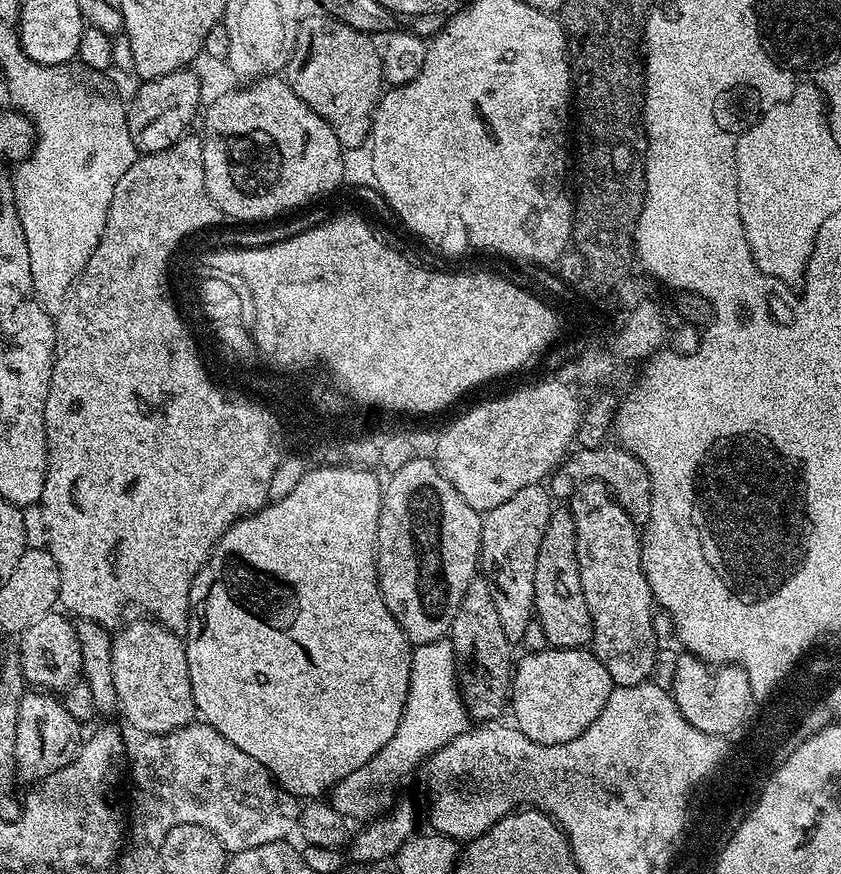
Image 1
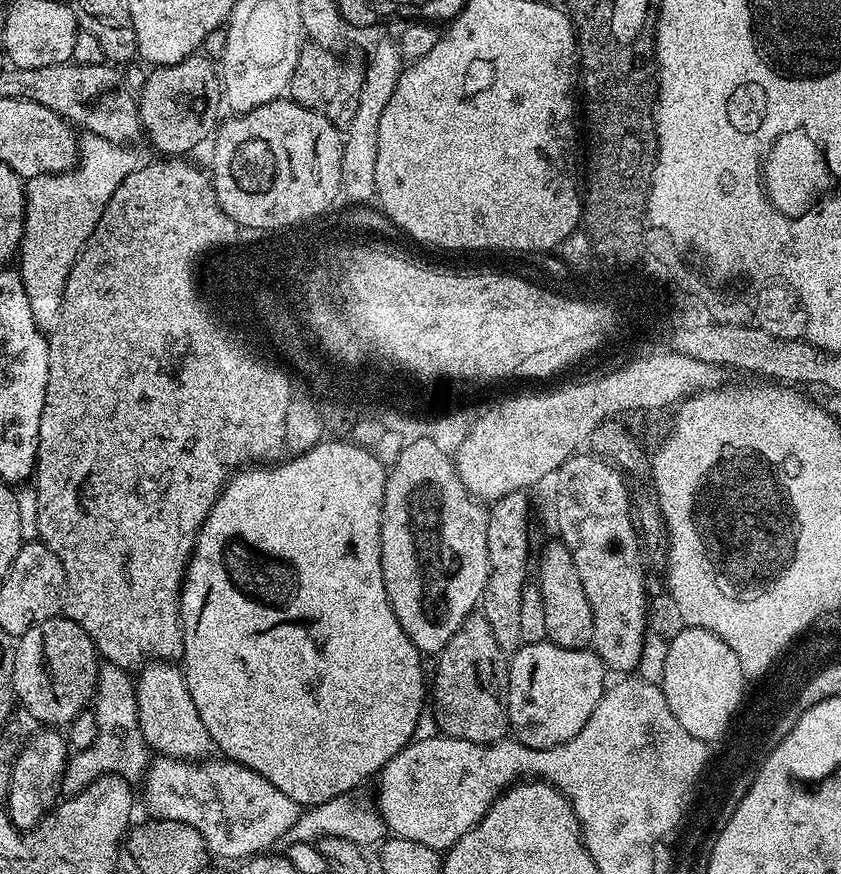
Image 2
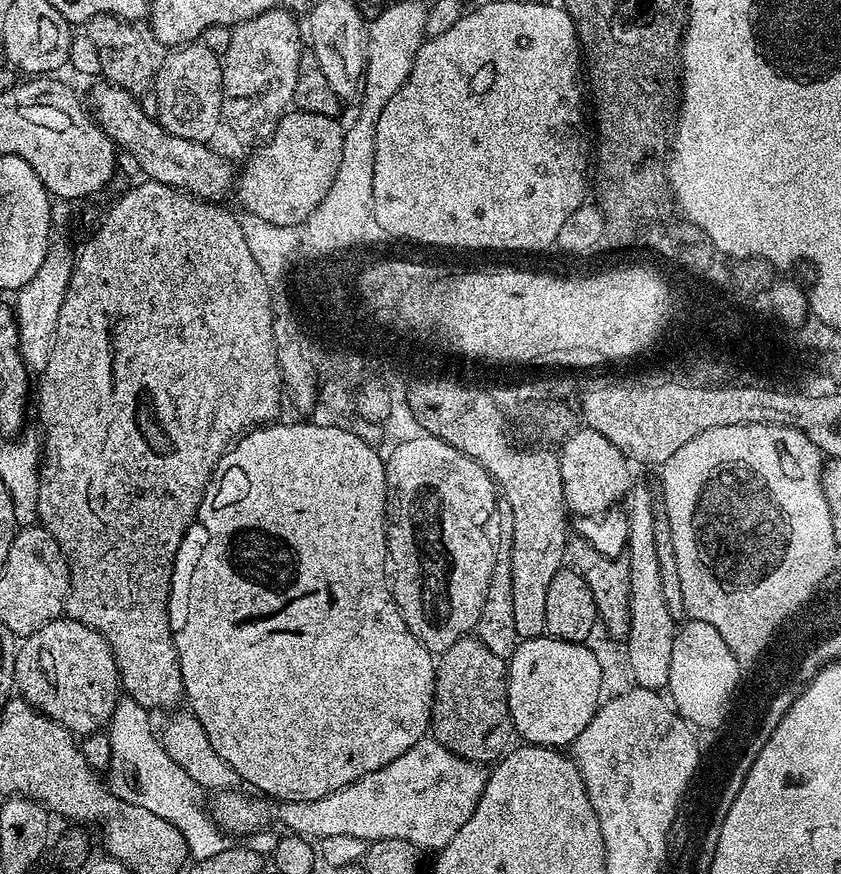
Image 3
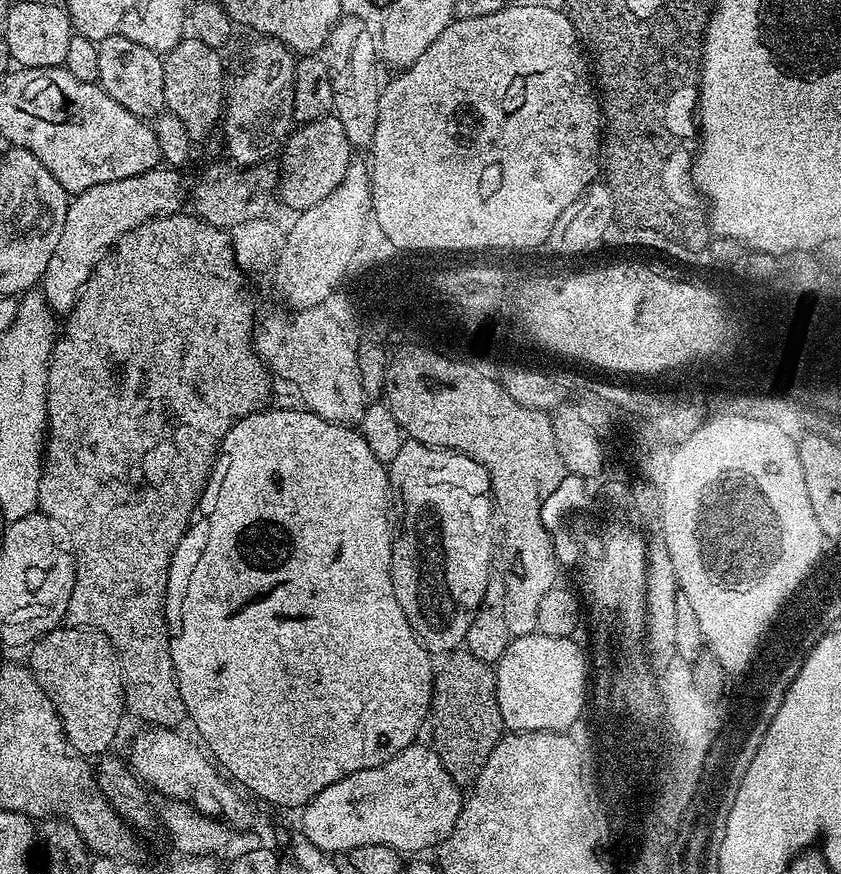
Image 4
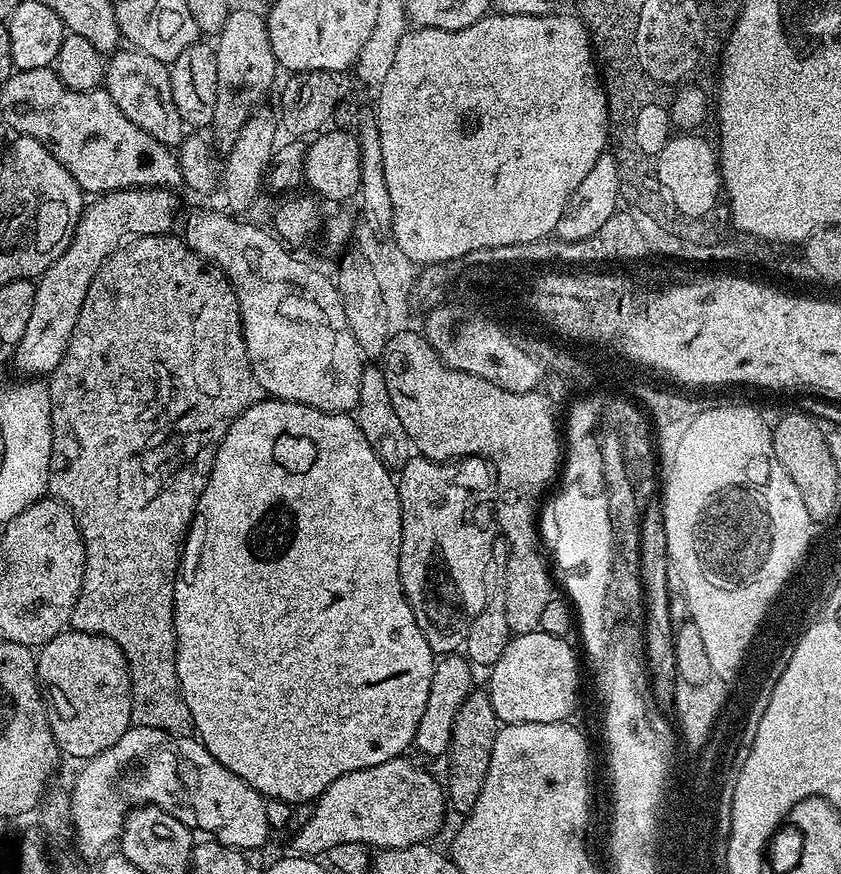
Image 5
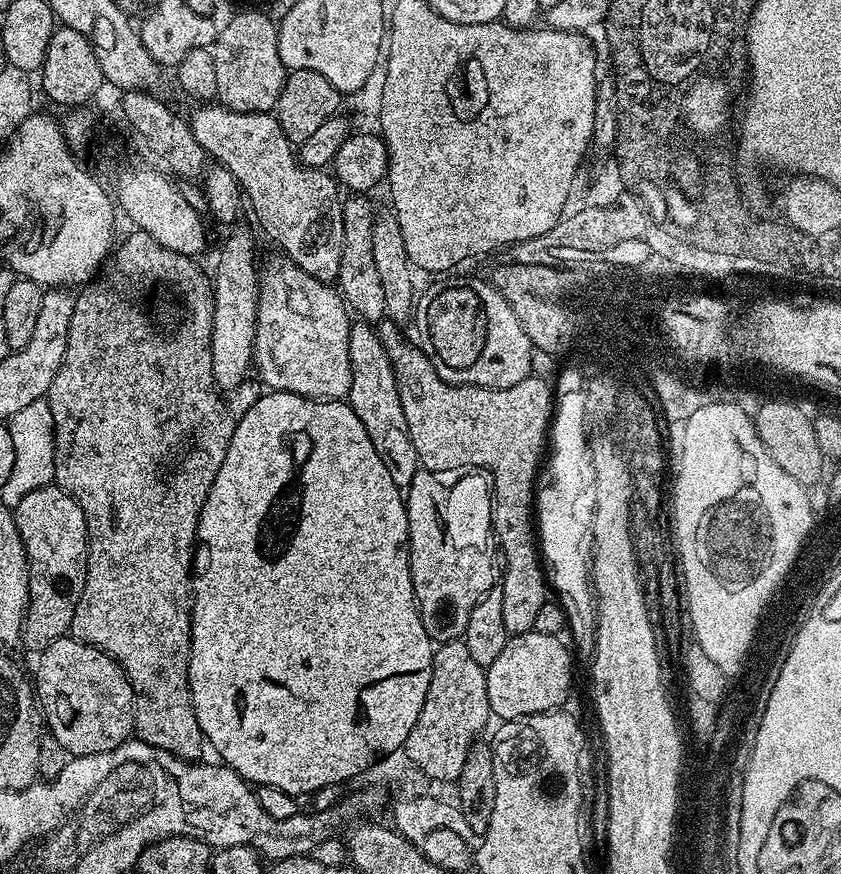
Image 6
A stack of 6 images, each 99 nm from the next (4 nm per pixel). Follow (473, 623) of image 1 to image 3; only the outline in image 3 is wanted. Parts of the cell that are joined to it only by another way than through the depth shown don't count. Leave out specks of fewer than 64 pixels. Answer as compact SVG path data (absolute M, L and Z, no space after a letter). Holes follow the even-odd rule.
M475 635L463 636L454 642L454 646L450 646L450 650L439 653L430 736L462 759L481 766L499 760L513 743L514 729L508 713L506 661L490 654L490 650L486 650Z

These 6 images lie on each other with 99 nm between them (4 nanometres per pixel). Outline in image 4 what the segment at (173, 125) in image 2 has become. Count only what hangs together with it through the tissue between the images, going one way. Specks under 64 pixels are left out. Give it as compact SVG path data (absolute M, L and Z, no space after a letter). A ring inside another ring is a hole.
M185 38L174 46L164 57L164 103L167 111L178 116L182 125L189 132L191 139L198 142L203 136L217 131L225 110L226 82L224 84L224 64L220 61L221 53L217 49L206 46L206 42L198 42L194 38Z

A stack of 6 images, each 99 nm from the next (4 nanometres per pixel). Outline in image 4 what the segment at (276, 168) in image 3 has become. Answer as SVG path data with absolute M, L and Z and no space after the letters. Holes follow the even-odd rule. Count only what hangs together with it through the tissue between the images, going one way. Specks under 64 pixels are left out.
M334 114L299 125L283 141L283 152L284 157L279 157L278 160L281 171L278 196L296 214L306 212L310 206L322 202L322 198L326 198L326 194L330 194L330 190L334 190L334 186L342 182L342 174L346 174L348 165L354 159L354 149L346 138L346 130L342 130L342 122L338 122Z

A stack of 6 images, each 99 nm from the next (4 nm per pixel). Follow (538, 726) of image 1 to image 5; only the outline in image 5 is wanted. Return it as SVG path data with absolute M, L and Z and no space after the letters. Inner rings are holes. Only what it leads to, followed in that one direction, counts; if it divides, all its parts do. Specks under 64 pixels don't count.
M542 631L513 636L509 640L506 650L502 650L502 658L498 658L498 662L492 665L492 677L486 685L488 697L494 706L494 714L501 725L567 721L571 717L568 715L576 708L576 687L580 684L580 668L576 665L576 652L568 642L565 637Z

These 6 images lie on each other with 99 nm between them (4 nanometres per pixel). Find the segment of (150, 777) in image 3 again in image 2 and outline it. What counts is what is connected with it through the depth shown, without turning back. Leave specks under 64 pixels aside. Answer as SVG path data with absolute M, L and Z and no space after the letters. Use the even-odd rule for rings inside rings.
M101 663L94 697L94 711L98 722L98 738L84 752L76 752L64 769L64 779L60 790L65 797L77 796L98 777L116 773L129 782L143 781L150 763L150 749L139 728L136 685L133 677L125 669L113 664Z

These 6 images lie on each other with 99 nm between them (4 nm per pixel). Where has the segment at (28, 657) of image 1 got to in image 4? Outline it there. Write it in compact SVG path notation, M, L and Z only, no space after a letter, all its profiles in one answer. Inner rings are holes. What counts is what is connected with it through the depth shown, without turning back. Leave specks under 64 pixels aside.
M61 626L55 628L52 632L48 632L45 636L40 637L39 640L35 641L31 645L30 651L32 651L32 661L30 661L30 667L34 678L42 686L42 690L46 690L46 694L50 698L50 702L54 702L54 710L58 714L58 718L62 722L64 727L64 733L68 739L68 744L80 753L85 758L99 758L104 755L105 752L109 751L113 747L112 744L116 740L116 735L120 732L120 719L126 716L126 709L124 706L124 681L122 679L122 661L111 642L106 638L106 634L102 634L98 630L93 628L74 628L71 626Z

